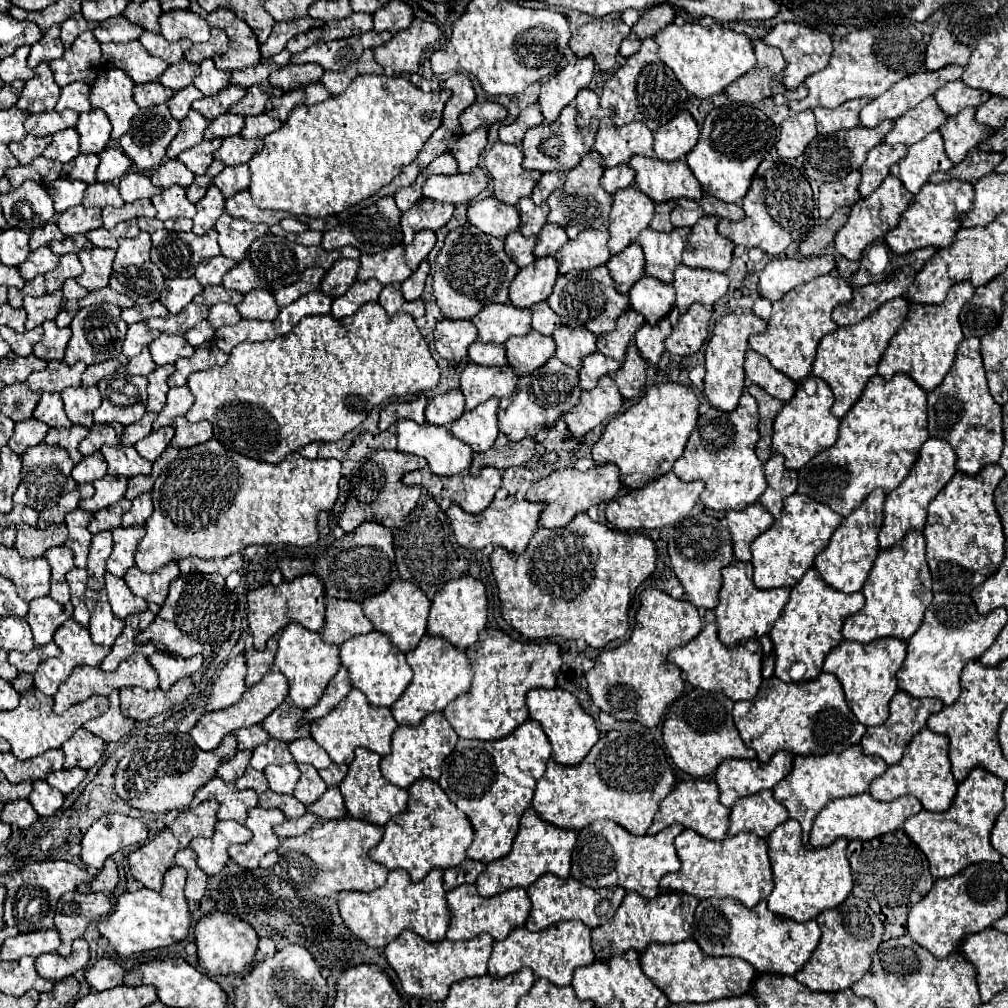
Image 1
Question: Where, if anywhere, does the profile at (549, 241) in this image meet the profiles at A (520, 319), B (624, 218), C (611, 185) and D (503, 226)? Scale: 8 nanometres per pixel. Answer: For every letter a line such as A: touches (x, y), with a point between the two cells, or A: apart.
A: apart
B: apart
C: apart
D: apart

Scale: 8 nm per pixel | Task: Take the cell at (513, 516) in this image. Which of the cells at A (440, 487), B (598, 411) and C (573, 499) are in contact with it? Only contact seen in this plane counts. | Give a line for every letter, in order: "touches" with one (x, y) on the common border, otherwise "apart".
A: touches (472, 512)
B: apart
C: touches (541, 511)

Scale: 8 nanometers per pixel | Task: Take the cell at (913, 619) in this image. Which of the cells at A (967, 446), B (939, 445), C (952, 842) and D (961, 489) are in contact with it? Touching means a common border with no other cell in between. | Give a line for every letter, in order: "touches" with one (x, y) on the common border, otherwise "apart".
A: apart
B: touches (901, 538)
C: apart
D: touches (927, 561)

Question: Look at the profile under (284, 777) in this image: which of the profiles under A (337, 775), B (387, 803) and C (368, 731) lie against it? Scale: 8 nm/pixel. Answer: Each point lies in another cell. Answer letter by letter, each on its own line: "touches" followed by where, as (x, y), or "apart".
A: apart
B: apart
C: apart

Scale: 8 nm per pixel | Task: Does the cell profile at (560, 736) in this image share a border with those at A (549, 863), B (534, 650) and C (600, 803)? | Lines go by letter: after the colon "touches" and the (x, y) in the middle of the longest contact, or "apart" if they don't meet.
A: apart
B: touches (529, 691)
C: touches (575, 764)

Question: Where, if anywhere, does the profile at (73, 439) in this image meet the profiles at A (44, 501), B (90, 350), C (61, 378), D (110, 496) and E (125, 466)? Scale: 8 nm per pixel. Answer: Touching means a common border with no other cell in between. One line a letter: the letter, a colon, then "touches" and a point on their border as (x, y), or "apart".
A: touches (63, 448)
B: apart
C: apart
D: apart
E: apart

